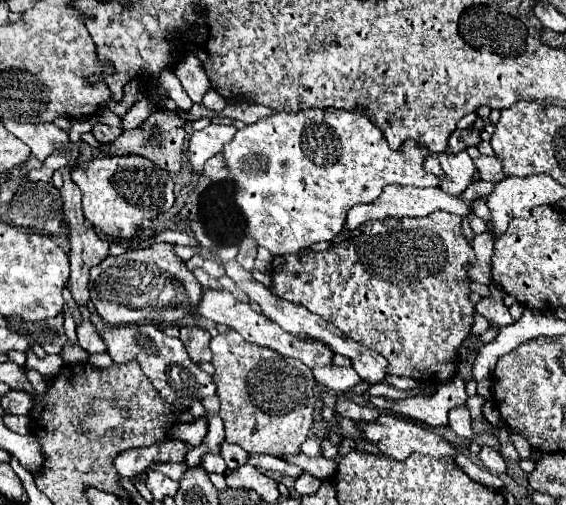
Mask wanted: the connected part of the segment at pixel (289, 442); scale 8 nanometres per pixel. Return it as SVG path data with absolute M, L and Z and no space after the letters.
M230 330L226 334L218 334L216 338L212 338L210 342L210 348L212 348L212 364L216 368L214 372L214 384L216 384L216 392L222 400L222 406L220 406L220 416L224 420L224 428L226 428L226 440L232 442L232 444L238 444L242 446L246 452L254 452L254 454L272 454L272 456L280 456L280 454L300 454L300 444L308 438L308 430L312 426L312 410L314 410L314 376L310 372L310 368L306 364L302 364L300 360L294 360L294 358L286 358L286 356L280 356L278 352L270 350L270 348L262 348L262 346L254 346L250 342L246 342L238 332Z

